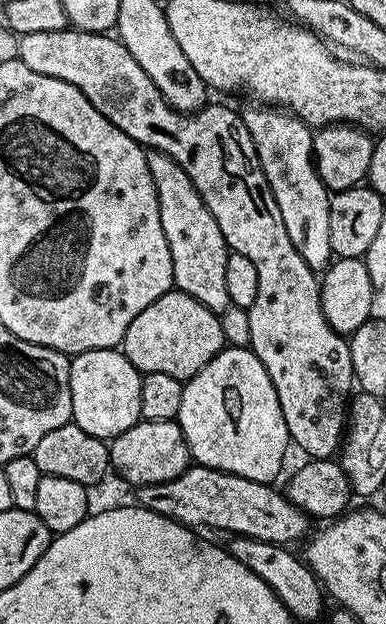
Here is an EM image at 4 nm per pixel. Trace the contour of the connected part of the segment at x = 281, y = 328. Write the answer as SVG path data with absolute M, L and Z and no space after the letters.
M69 26L21 35L16 56L26 62L34 74L46 74L50 78L70 82L70 86L78 86L94 110L114 122L122 134L134 138L134 142L145 149L174 158L174 162L178 162L178 166L190 174L194 190L202 194L202 202L206 202L210 214L214 214L214 222L218 222L218 230L222 230L222 238L229 249L246 254L246 258L250 258L258 270L258 298L254 298L254 306L248 308L250 347L262 366L266 366L270 382L274 382L278 406L282 406L282 418L286 418L289 441L295 447L297 444L305 452L305 457L314 460L335 457L345 437L346 413L354 392L350 346L348 340L335 332L330 322L326 322L320 301L320 280L317 273L302 262L302 254L294 250L294 242L290 242L290 234L286 234L286 222L282 222L282 214L278 214L278 202L274 202L266 174L262 174L262 166L258 162L250 130L246 130L244 125L243 115L215 102L205 104L196 112L174 110L166 98L158 94L158 86L150 82L150 74L146 74L146 70L134 62L134 54L130 54L123 42L112 34L82 32Z

